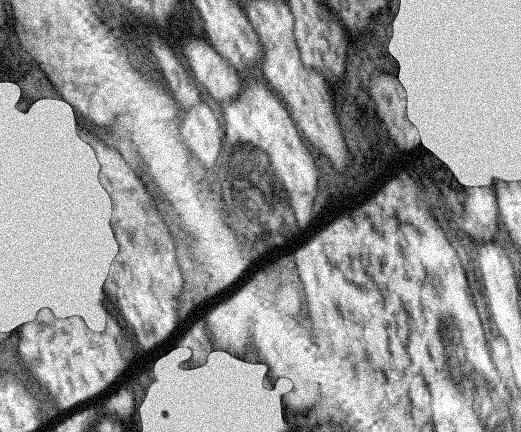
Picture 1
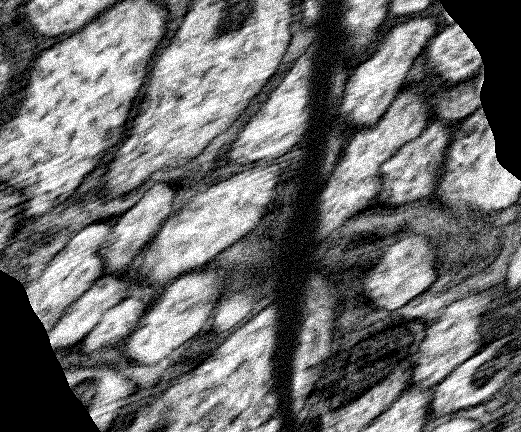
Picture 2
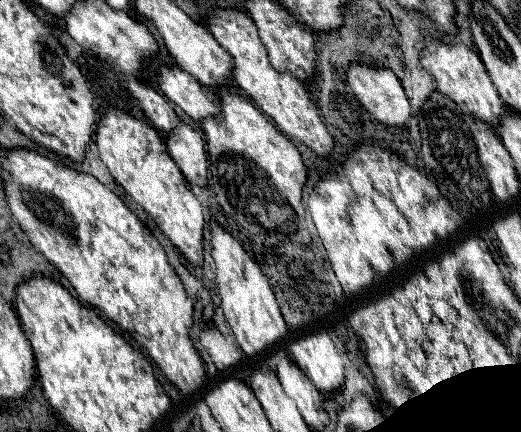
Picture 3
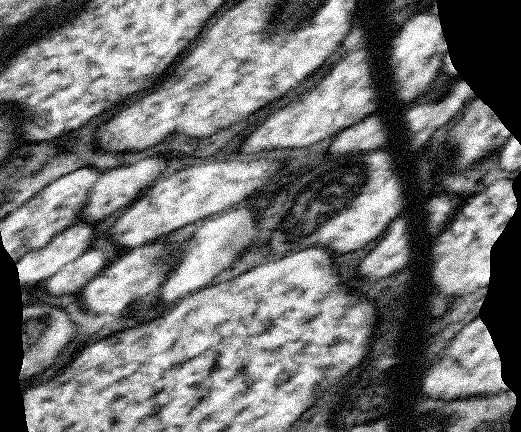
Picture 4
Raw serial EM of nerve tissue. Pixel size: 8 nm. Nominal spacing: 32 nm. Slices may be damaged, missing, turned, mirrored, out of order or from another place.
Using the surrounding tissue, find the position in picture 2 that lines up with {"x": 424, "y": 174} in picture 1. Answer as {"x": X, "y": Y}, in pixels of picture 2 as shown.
{"x": 342, "y": 360}

